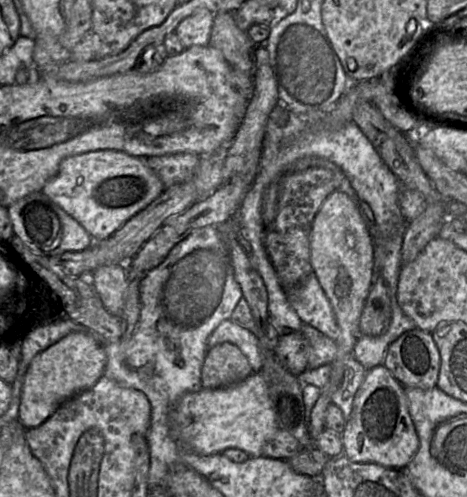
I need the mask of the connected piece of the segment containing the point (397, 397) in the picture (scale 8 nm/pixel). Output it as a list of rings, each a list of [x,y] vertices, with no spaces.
[[[379,365],[367,370],[353,401],[352,413],[341,434],[343,455],[354,463],[374,463],[405,469],[419,447],[404,387],[391,372]]]

